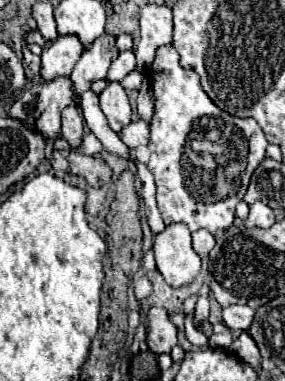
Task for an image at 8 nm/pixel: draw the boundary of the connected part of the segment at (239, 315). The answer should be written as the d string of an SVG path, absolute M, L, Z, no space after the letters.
M227 306L223 308L223 322L231 330L247 330L255 318L255 310L249 306Z

